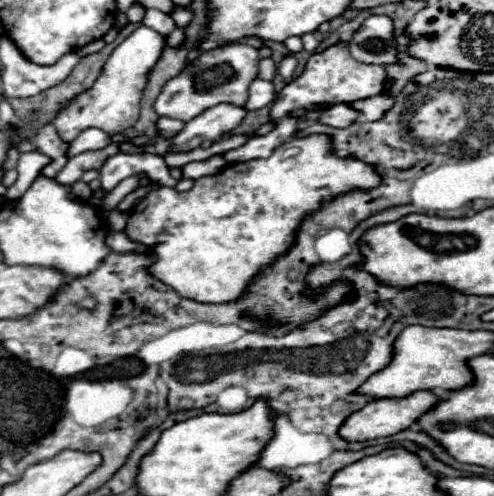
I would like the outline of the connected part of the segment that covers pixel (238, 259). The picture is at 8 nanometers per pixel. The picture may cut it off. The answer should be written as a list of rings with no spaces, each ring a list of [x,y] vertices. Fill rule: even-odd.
[[[328,135],[292,137],[266,159],[230,163],[216,175],[196,179],[190,191],[180,193],[170,187],[150,189],[150,193],[130,211],[124,233],[150,247],[154,259],[150,273],[176,289],[178,295],[196,299],[198,303],[232,303],[248,293],[250,283],[266,267],[290,251],[306,215],[316,213],[322,203],[346,195],[348,191],[370,191],[380,183],[382,177],[374,165],[356,157],[340,157]],[[288,149],[294,149],[296,155],[284,157]]]

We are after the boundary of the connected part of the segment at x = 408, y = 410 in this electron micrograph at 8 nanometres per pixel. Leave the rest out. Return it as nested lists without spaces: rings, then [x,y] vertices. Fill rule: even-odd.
[[[416,391],[410,397],[402,397],[402,399],[372,399],[366,407],[362,407],[360,411],[352,413],[346,419],[346,423],[340,429],[340,435],[346,441],[366,441],[366,439],[376,439],[376,437],[396,435],[408,429],[410,425],[414,425],[416,419],[420,419],[420,415],[428,411],[428,407],[436,407],[436,403],[440,403],[440,397],[432,391]]]

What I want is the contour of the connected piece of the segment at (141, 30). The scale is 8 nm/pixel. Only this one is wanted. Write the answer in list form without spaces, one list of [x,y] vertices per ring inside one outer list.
[[[138,27],[128,39],[124,39],[110,55],[110,59],[104,65],[102,75],[94,83],[90,91],[84,91],[78,95],[68,109],[60,111],[58,117],[54,119],[54,127],[58,135],[64,141],[74,141],[82,131],[96,127],[102,129],[108,135],[116,133],[126,133],[138,119],[138,105],[140,105],[140,95],[144,89],[144,83],[148,79],[148,71],[160,57],[160,49],[164,45],[164,37],[150,27]]]

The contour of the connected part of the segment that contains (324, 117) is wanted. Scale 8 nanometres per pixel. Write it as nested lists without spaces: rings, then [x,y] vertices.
[[[340,103],[340,105],[334,105],[326,111],[322,111],[320,113],[320,123],[330,125],[330,127],[350,127],[358,117],[360,117],[360,111],[352,109],[346,103]]]

